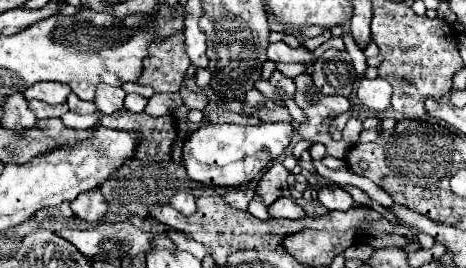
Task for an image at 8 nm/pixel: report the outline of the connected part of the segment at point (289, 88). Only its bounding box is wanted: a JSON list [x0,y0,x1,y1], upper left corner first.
[269,70,295,98]

